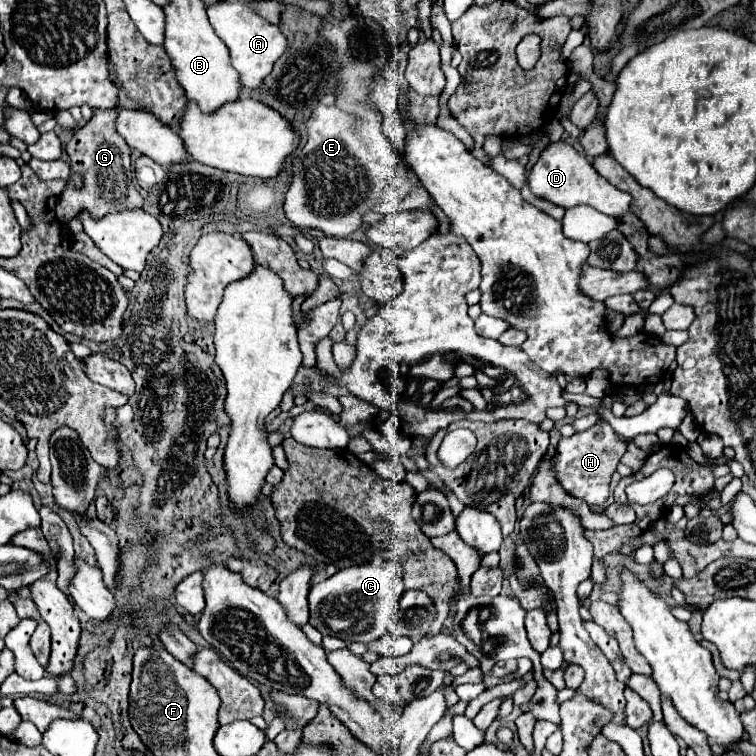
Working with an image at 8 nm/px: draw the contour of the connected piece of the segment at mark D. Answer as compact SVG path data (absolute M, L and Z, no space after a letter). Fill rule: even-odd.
M566 141L550 143L540 153L540 159L534 163L534 167L528 173L528 187L536 197L546 199L554 205L560 205L564 209L570 209L576 205L590 205L610 217L622 217L624 213L630 211L630 195L622 193L620 189L614 189L614 185L610 185L604 177L596 173L590 159L578 153Z

